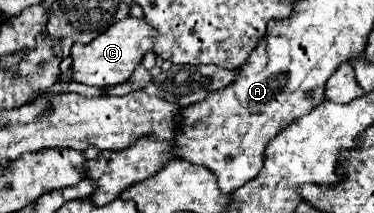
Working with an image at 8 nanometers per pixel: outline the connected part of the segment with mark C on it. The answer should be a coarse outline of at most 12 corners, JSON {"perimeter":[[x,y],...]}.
{"perimeter":[[144,18],[112,24],[72,46],[74,80],[126,82],[154,50]]}

